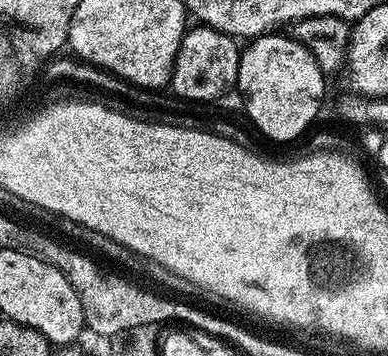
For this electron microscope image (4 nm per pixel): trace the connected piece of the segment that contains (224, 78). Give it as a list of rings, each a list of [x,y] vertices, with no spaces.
[[[191,26],[183,33],[181,46],[177,50],[175,65],[171,71],[170,91],[175,91],[183,100],[215,100],[223,96],[227,91],[236,87],[239,78],[239,53],[241,51],[236,37],[227,36],[224,32],[218,32],[216,28],[206,26]]]

